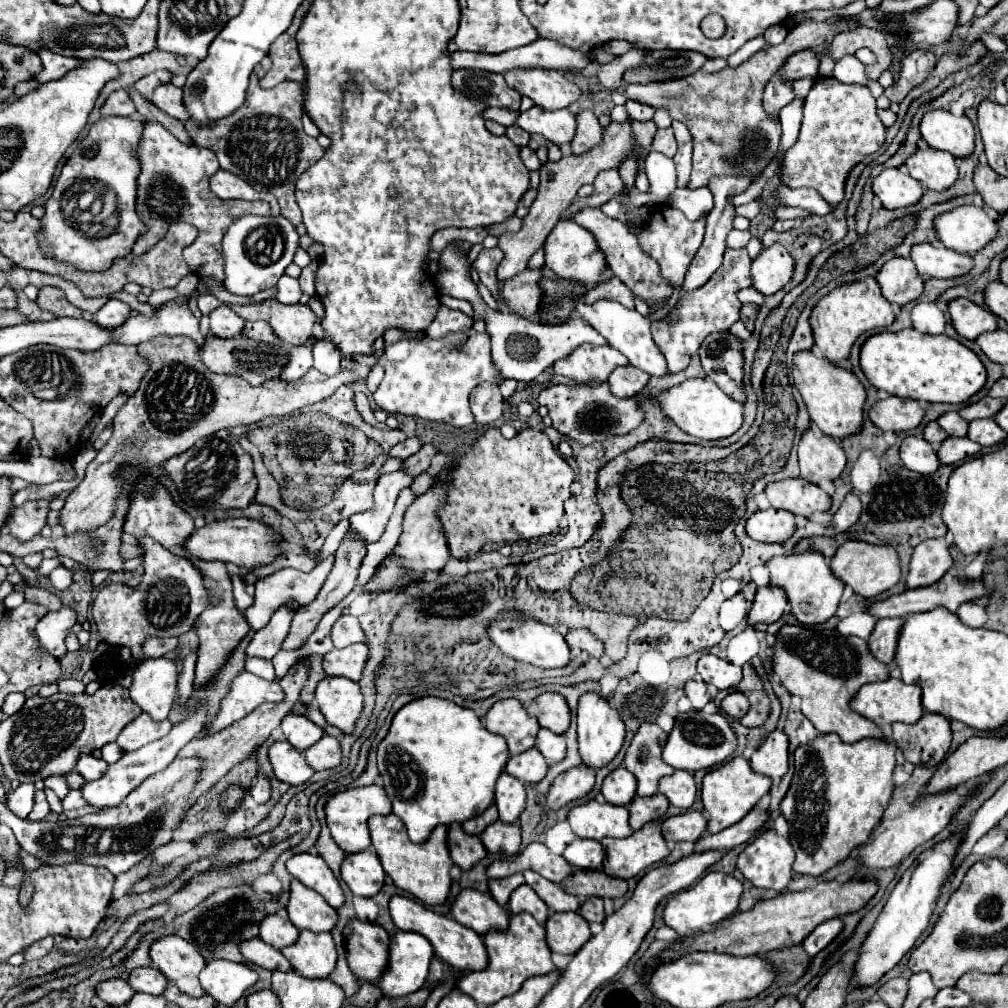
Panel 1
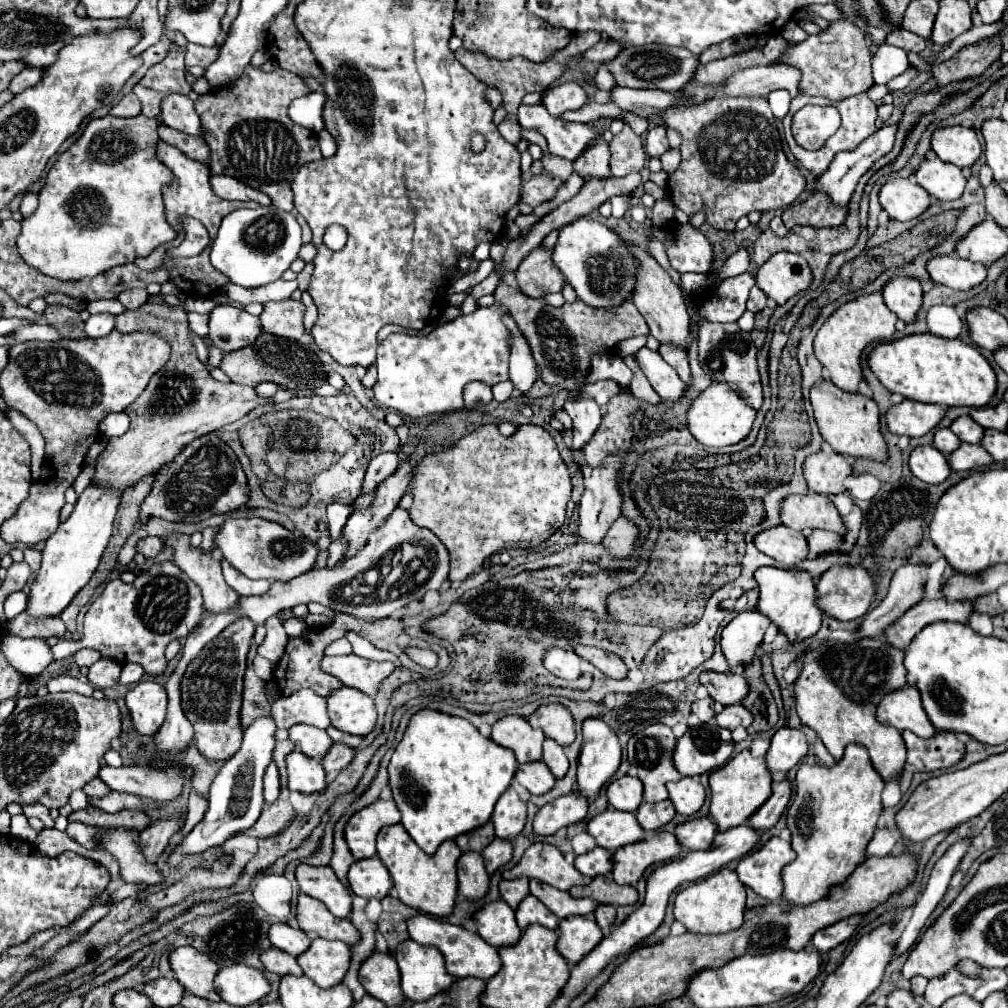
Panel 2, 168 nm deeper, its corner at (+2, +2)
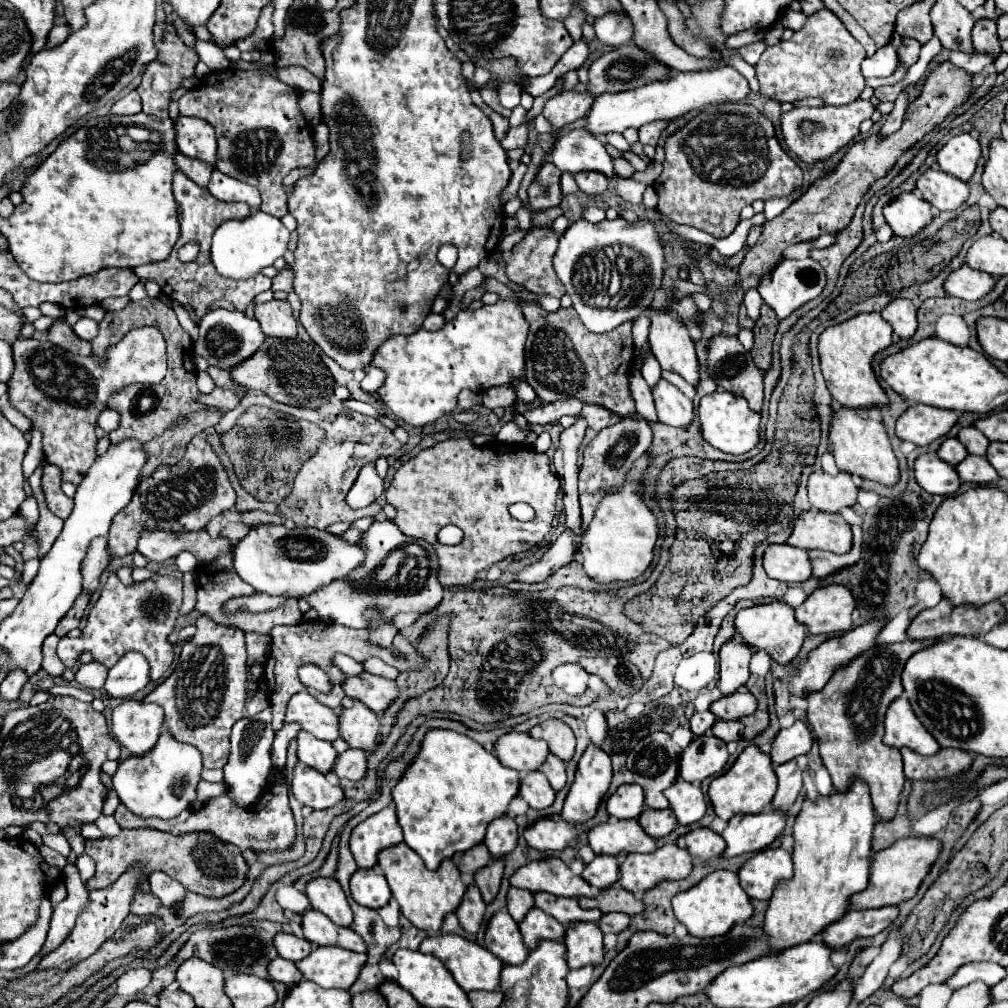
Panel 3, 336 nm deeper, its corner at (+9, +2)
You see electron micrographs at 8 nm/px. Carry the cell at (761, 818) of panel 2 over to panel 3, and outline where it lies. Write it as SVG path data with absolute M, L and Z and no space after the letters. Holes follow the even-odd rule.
M789 761L775 767L775 773L777 773L779 787L773 797L773 807L789 809L803 787L803 769L799 769L795 761Z

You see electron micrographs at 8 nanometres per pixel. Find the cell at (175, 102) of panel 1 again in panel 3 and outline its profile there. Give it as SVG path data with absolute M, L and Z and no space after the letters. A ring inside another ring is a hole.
M179 117L175 121L175 129L179 133L179 151L191 159L201 159L215 167L217 161L217 141L215 131L207 121Z

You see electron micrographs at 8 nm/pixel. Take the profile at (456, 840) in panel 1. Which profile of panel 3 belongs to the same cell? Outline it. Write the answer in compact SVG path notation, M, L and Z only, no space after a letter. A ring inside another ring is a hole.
M471 883L469 889L467 889L467 895L463 897L463 903L457 909L459 925L467 933L477 933L481 929L483 915L485 915L485 903L483 903L483 899L479 895L479 889Z

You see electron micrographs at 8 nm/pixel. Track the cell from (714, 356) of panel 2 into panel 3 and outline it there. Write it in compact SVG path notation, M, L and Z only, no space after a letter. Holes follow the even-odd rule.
M717 335L709 343L709 359L707 359L707 371L717 381L717 385L729 393L741 395L747 399L749 407L759 413L763 407L763 373L755 367L749 351L739 343L737 337Z

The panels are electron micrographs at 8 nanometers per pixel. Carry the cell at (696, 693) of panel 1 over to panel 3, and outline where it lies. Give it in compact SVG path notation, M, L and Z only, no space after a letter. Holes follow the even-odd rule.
M705 711L705 713L695 713L691 717L691 731L699 737L699 735L705 735L711 727L715 725L715 715L711 711Z

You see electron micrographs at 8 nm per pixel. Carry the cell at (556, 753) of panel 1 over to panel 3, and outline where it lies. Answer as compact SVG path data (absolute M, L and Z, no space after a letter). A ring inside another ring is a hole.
M549 755L549 757L547 757L547 763L543 763L541 771L545 773L545 777L549 779L549 783L551 783L551 787L553 787L555 791L561 791L561 789L565 787L565 783L567 783L565 763L563 763L559 757Z

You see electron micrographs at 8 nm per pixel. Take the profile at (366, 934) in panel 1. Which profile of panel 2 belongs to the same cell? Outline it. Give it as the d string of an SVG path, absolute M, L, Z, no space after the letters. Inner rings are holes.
M374 949L360 965L358 979L372 997L378 997L386 1005L400 1005L404 1001L402 991L398 991L398 965L390 953Z

